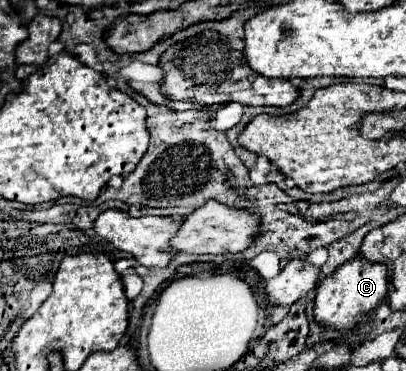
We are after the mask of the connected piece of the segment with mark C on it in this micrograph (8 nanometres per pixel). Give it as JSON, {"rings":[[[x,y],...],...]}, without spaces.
{"rings":[[[355,257],[341,265],[331,277],[327,277],[317,287],[315,297],[315,321],[321,327],[331,327],[337,331],[353,331],[359,323],[369,319],[369,315],[387,299],[387,269],[385,265],[367,263],[363,257]]]}

